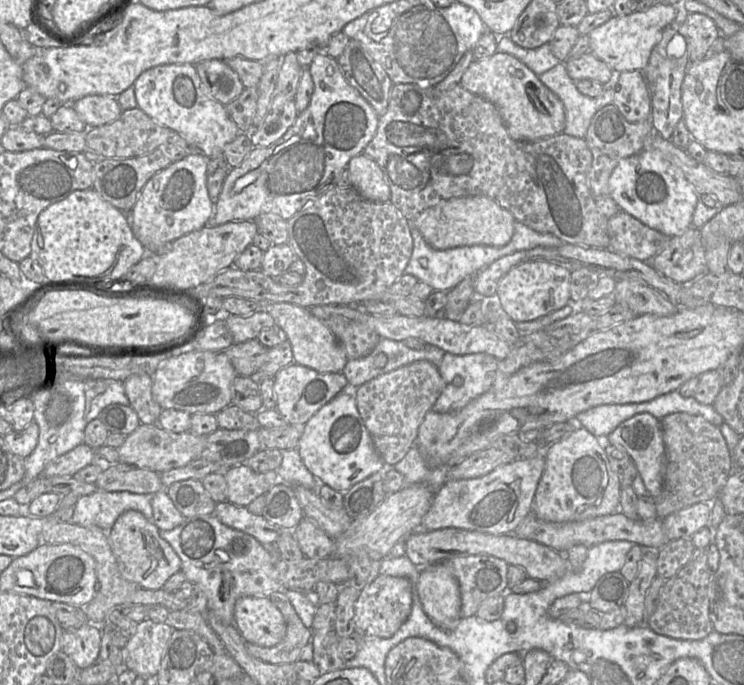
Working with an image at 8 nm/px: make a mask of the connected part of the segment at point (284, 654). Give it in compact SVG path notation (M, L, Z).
M284 590L271 594L269 599L285 619L285 637L274 647L260 647L246 643L246 650L249 655L264 663L293 663L299 660L302 649L311 641L312 631L304 626Z

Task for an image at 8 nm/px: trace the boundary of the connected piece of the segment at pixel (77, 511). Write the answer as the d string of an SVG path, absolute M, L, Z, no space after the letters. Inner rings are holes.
M97 489L92 494L80 496L78 498L77 502L73 506L74 513L73 513L71 522L67 522L67 523L72 523L72 524L76 524L84 527L97 526L104 531L109 531L114 525L117 518L122 513L128 510L138 511L141 514L143 514L147 520L153 522L152 498L153 498L153 495L148 495L148 494L135 494L127 491L107 492L104 490Z

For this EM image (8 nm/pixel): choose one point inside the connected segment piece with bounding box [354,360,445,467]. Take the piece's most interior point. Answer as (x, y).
(392, 406)

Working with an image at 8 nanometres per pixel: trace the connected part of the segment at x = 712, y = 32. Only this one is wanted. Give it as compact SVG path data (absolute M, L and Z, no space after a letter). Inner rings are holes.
M689 13L679 26L678 33L685 38L689 63L702 60L720 31L715 22L700 13Z

